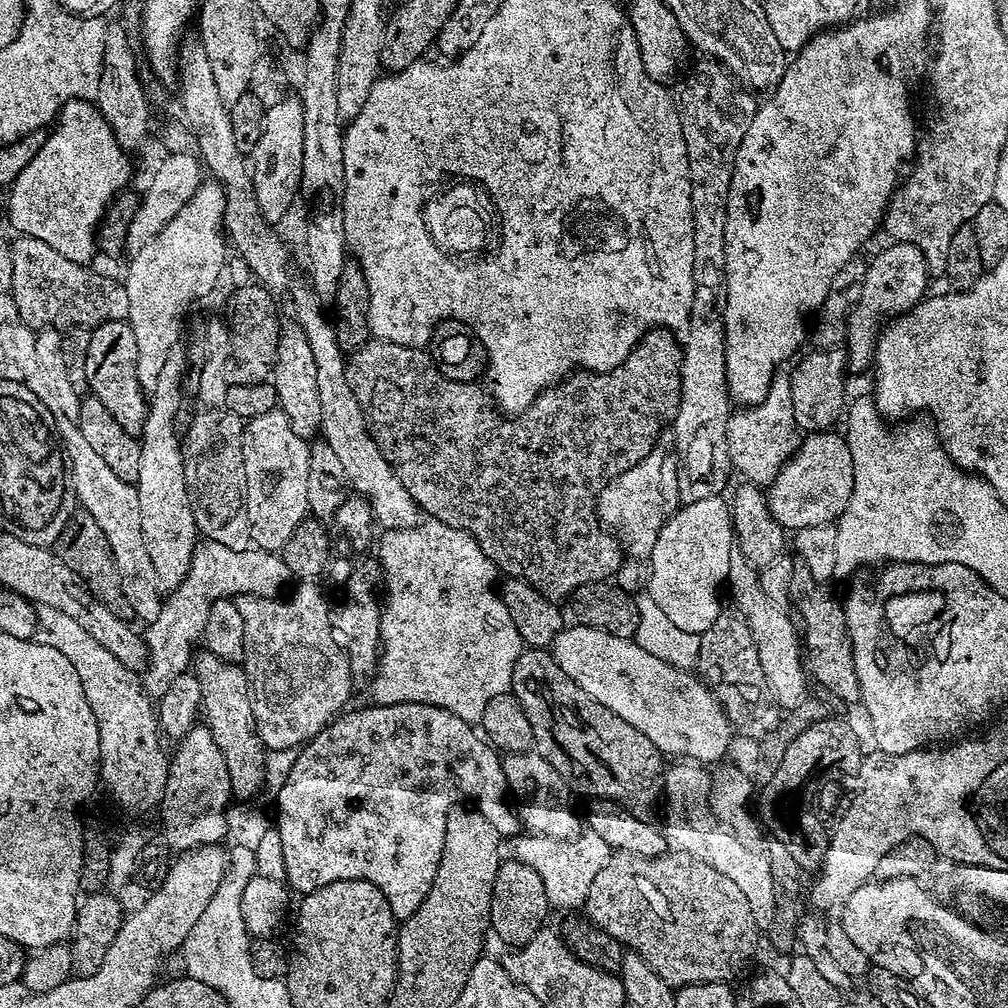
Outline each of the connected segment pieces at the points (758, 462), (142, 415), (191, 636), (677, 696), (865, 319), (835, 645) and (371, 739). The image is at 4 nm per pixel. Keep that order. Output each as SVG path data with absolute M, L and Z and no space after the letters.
M787 378L772 381L770 390L762 402L744 406L735 413L734 420L748 424L748 469L743 479L757 486L768 486L779 470L801 445L802 433L794 422L794 398L790 395L790 382Z
M111 320L96 325L91 331L88 357L86 358L86 376L90 392L96 395L122 430L138 434L144 428L144 419L148 416L148 398L137 378L134 361L138 346L133 328L125 320Z
M210 539L197 543L183 582L171 589L172 597L163 601L158 618L147 625L148 663L142 672L144 691L159 698L166 694L174 678L189 671L190 653L201 643L210 608L216 602L242 596L275 597L279 593L276 591L280 588L280 572L287 573L288 567L283 555L275 552L265 552L255 546L230 550L230 546Z
M576 622L573 625L556 635L550 649L553 662L562 666L566 678L582 686L582 690L602 702L606 710L614 710L618 718L630 722L634 730L642 730L665 757L709 762L727 754L734 729L703 679L695 680L691 671L675 668L662 662L662 658L654 658L654 654L646 654L635 639L616 637L591 624Z
M892 242L889 245L889 248L882 249L873 260L871 258L867 261L861 298L848 315L846 368L849 373L873 367L876 358L876 339L880 337L882 321L885 318L895 318L910 312L914 305L925 299L929 291L927 288L930 273L922 250L918 250L918 246L913 244Z
M799 558L793 559L794 574L790 574L791 607L796 607L795 615L800 615L802 625L802 655L806 665L806 672L813 681L816 680L832 696L845 700L848 704L856 704L860 699L860 683L858 674L854 670L854 654L852 653L852 639L846 626L846 614L843 603L832 597L831 587L825 586L810 574L806 562Z
M406 702L405 704L377 704L372 708L356 708L337 715L332 723L327 724L307 744L299 749L297 761L286 778L285 785L280 792L275 793L274 800L280 807L280 813L274 816L274 827L282 838L282 852L285 860L285 876L287 887L293 893L307 894L315 888L326 886L335 880L365 880L374 882L382 894L386 894L386 902L390 902L390 910L394 910L397 921L403 922L422 906L426 894L430 894L430 886L434 882L434 876L438 874L438 862L442 858L444 839L446 838L446 818L453 806L461 802L474 802L474 807L490 822L494 822L494 830L500 832L501 837L508 838L516 831L521 831L520 817L514 811L509 800L508 779L504 773L504 761L501 753L469 721L463 720L446 708L439 708L436 704L419 704L418 702Z

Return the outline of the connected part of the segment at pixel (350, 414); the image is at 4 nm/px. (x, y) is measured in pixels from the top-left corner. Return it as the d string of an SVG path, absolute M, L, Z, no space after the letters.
M305 286L296 292L295 323L306 334L310 350L314 353L314 362L318 365L318 399L322 401L322 438L332 446L339 457L349 485L370 503L375 521L386 530L414 528L420 522L419 507L404 483L382 454L377 443L372 440L368 423L354 390L350 390L346 352L340 348L336 337L336 324L324 313L325 305L311 287Z

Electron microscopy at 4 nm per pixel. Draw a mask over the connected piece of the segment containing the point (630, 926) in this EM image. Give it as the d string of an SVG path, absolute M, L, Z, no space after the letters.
M617 851L594 878L582 912L590 923L606 930L627 951L637 952L646 966L674 990L691 984L732 982L756 952L758 929L742 890L725 874L686 853L667 851L658 858L638 858L629 852Z

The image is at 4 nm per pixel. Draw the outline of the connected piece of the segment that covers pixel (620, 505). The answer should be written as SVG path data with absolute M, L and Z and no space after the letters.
M657 446L633 468L611 477L600 491L596 514L601 524L620 541L621 548L629 557L651 557L662 526L681 507L680 466L673 460L673 453L669 449L667 452L663 446Z

